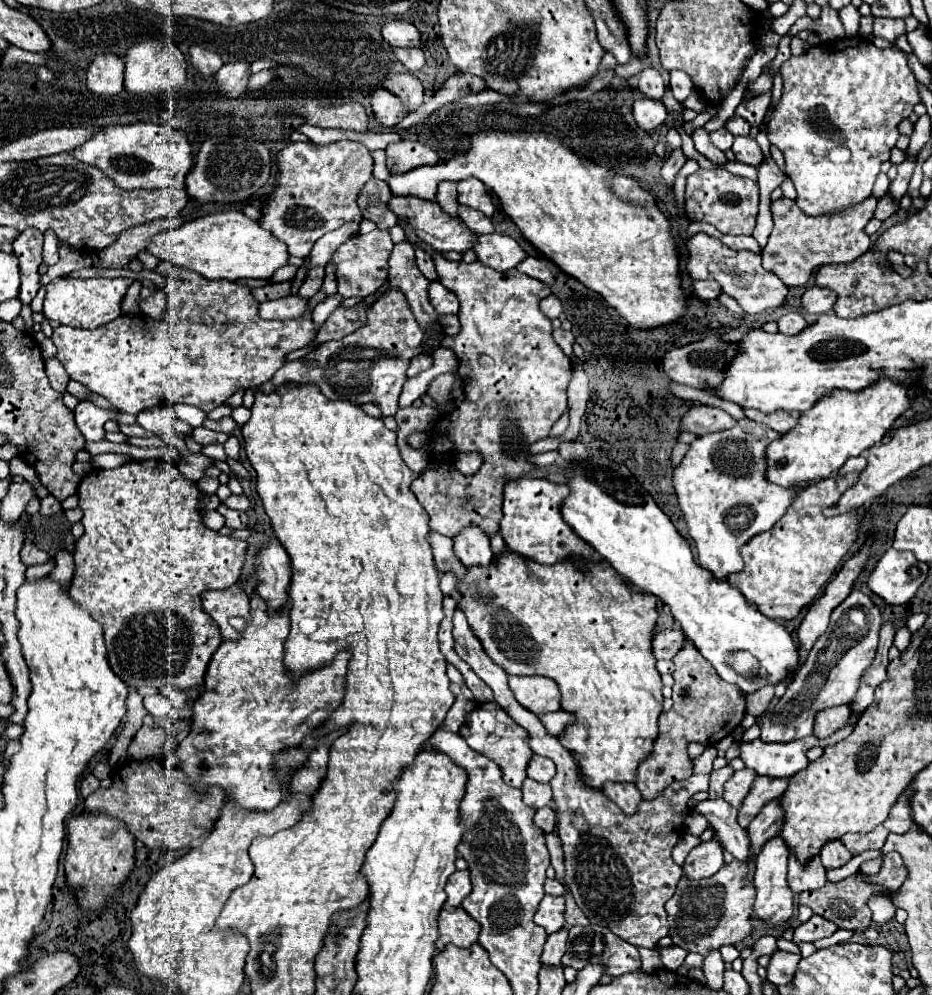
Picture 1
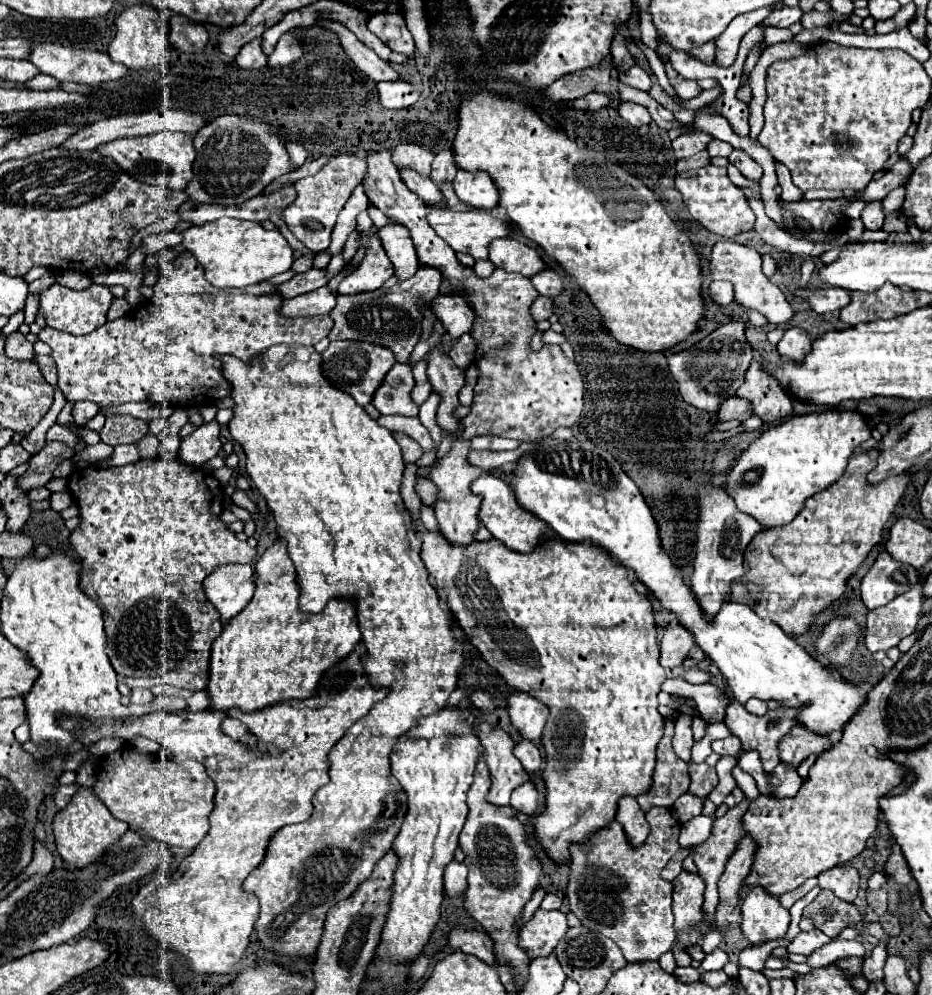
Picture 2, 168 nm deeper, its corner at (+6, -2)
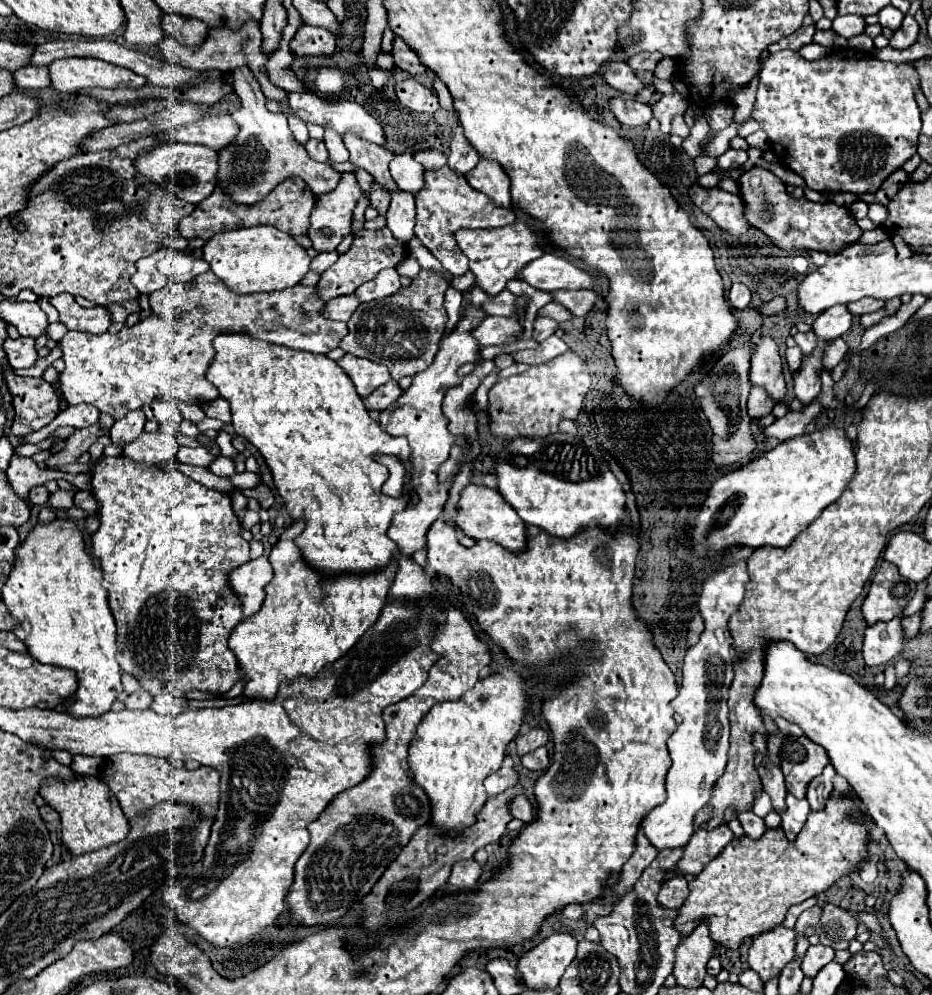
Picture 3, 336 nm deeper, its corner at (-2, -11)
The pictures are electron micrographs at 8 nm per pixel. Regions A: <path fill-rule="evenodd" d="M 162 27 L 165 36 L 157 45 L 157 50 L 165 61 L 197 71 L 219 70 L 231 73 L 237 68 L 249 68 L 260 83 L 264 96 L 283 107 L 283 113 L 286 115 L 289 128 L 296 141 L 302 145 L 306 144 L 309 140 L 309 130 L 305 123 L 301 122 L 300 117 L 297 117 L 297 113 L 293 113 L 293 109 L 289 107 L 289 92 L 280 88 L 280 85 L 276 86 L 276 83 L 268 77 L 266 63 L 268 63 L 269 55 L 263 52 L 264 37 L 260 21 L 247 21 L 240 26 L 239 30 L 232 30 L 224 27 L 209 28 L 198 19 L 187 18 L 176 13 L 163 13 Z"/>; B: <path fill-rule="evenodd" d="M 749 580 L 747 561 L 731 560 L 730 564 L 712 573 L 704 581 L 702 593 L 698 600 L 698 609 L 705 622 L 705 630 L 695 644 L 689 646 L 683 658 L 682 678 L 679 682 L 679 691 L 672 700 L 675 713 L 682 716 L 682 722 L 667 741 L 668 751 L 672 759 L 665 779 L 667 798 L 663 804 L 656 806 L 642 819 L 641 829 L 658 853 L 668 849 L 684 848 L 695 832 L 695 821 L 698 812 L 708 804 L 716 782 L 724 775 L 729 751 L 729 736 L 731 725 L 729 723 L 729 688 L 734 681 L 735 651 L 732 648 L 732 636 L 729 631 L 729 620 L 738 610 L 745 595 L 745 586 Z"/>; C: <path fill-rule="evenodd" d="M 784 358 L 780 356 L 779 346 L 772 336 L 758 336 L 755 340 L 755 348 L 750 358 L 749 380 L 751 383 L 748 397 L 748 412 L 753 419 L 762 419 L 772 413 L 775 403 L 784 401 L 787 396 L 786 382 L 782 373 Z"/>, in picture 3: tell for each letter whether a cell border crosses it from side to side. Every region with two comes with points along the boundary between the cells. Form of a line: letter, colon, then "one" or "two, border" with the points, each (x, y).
A: two, border (209, 28), (203, 41), (193, 46), (181, 44), (172, 36), (167, 33), (165, 34)
B: one
C: two, border (751, 385), (759, 385), (775, 402)

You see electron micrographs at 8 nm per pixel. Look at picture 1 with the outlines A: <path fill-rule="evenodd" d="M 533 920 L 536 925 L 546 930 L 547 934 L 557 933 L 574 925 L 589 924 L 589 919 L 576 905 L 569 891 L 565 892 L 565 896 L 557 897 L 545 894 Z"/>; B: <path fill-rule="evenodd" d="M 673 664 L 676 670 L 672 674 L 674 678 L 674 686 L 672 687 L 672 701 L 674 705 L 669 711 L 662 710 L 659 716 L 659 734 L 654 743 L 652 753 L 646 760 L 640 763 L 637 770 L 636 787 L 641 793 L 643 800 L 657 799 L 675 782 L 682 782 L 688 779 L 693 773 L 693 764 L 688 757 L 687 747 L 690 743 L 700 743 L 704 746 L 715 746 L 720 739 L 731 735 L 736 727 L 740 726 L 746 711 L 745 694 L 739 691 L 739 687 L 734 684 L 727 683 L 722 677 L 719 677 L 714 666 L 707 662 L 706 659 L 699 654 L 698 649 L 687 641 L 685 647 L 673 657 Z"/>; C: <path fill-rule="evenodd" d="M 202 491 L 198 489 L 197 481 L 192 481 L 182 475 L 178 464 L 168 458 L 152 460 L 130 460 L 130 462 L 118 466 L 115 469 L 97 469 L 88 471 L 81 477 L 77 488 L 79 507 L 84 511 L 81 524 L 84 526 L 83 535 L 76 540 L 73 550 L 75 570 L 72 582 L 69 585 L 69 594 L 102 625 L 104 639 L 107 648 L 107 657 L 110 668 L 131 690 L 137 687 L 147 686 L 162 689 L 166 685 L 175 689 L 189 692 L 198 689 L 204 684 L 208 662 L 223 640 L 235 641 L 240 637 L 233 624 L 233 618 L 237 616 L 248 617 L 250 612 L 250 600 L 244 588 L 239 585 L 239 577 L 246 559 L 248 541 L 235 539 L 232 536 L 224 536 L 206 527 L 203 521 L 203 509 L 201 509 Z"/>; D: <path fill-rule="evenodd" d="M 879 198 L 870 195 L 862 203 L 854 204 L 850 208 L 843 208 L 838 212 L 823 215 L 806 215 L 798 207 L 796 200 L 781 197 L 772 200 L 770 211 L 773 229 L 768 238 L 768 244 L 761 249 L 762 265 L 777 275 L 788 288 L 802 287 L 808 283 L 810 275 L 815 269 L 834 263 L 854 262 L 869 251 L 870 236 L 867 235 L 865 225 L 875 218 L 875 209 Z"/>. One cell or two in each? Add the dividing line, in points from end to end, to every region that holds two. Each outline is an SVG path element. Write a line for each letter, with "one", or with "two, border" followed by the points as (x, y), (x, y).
A: two, border (565, 896), (564, 919), (568, 926)
B: one
C: two, border (238, 582), (225, 588), (206, 589), (199, 595), (201, 607), (217, 625), (223, 639)
D: one

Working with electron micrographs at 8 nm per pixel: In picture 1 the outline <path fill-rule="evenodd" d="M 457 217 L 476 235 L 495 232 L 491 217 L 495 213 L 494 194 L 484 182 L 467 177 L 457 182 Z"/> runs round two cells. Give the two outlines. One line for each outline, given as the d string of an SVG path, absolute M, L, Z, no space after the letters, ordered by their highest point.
M467 177L457 182L456 194L457 203L482 211L482 214L488 218L493 217L495 213L494 194L484 182L475 177Z
M457 203L456 214L460 221L463 221L478 236L495 232L491 218L483 215L482 211Z

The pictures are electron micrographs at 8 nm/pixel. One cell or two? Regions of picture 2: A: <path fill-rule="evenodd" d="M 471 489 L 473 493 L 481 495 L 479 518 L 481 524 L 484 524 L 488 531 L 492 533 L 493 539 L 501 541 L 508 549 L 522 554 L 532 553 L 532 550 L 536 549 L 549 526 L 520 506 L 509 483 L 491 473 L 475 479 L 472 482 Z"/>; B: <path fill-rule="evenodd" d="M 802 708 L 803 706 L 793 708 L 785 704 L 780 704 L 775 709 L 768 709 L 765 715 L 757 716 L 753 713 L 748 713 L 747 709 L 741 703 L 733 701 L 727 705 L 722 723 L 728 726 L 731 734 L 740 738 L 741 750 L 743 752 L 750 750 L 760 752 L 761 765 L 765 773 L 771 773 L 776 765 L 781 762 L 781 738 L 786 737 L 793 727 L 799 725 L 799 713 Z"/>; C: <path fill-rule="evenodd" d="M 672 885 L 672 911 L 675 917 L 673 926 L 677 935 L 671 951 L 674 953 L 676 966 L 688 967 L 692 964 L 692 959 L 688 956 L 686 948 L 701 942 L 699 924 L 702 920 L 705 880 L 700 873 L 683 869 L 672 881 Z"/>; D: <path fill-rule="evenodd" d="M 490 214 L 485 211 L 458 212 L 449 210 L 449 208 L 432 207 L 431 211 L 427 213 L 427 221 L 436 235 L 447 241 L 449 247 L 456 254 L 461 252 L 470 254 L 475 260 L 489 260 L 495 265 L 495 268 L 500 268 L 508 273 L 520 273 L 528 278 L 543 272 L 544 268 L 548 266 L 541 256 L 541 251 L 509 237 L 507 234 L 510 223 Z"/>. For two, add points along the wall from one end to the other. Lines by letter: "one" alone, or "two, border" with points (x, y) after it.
A: one
B: one
C: one
D: two, border (507, 235), (494, 239), (488, 245), (488, 259)

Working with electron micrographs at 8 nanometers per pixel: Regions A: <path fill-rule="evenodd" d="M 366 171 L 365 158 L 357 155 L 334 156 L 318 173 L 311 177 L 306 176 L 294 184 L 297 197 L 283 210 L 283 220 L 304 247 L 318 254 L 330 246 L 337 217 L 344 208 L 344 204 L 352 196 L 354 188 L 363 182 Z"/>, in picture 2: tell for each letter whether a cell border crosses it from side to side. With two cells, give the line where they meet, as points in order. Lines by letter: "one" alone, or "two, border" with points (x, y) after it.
A: one

